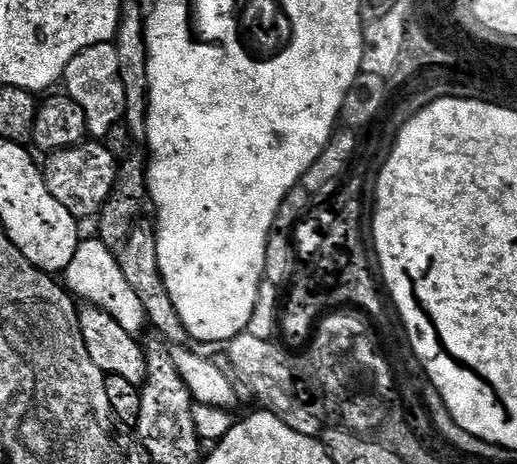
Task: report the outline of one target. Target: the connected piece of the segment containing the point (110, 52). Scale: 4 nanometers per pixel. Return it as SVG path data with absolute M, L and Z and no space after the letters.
M116 43L91 46L75 58L67 66L63 77L64 91L87 114L87 126L89 136L93 138L105 138L116 124L120 125L125 118L125 94L123 90L123 78L119 72L119 54Z

